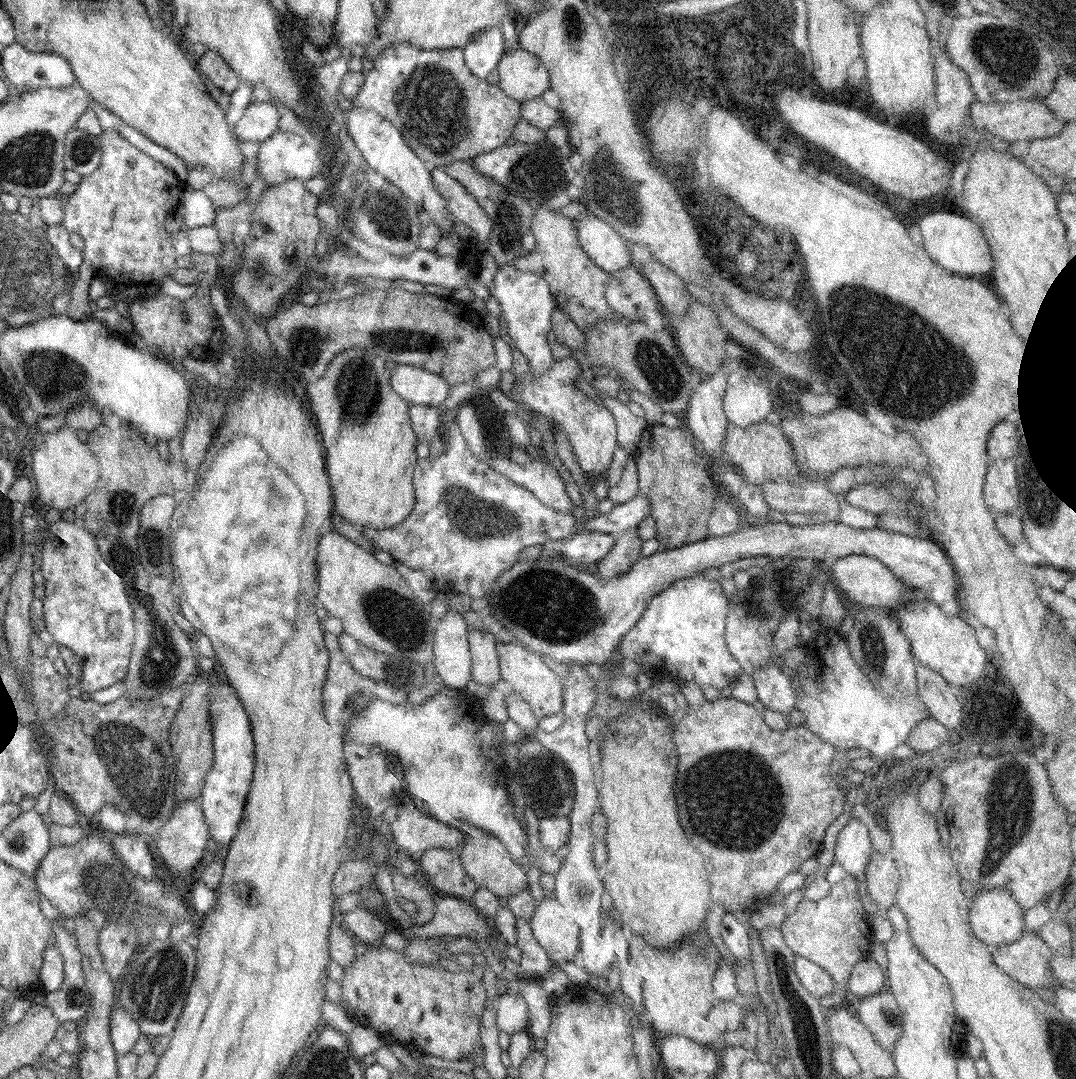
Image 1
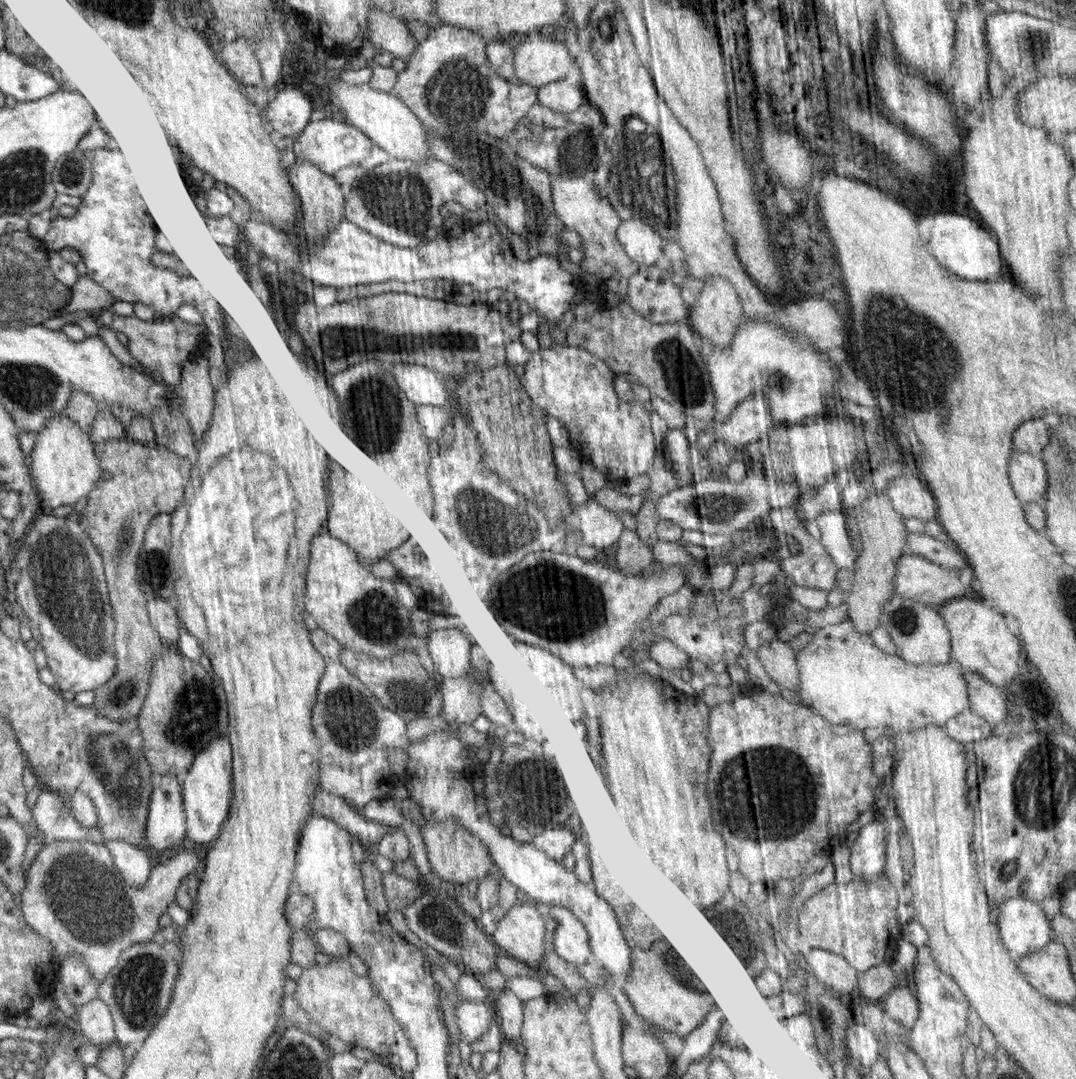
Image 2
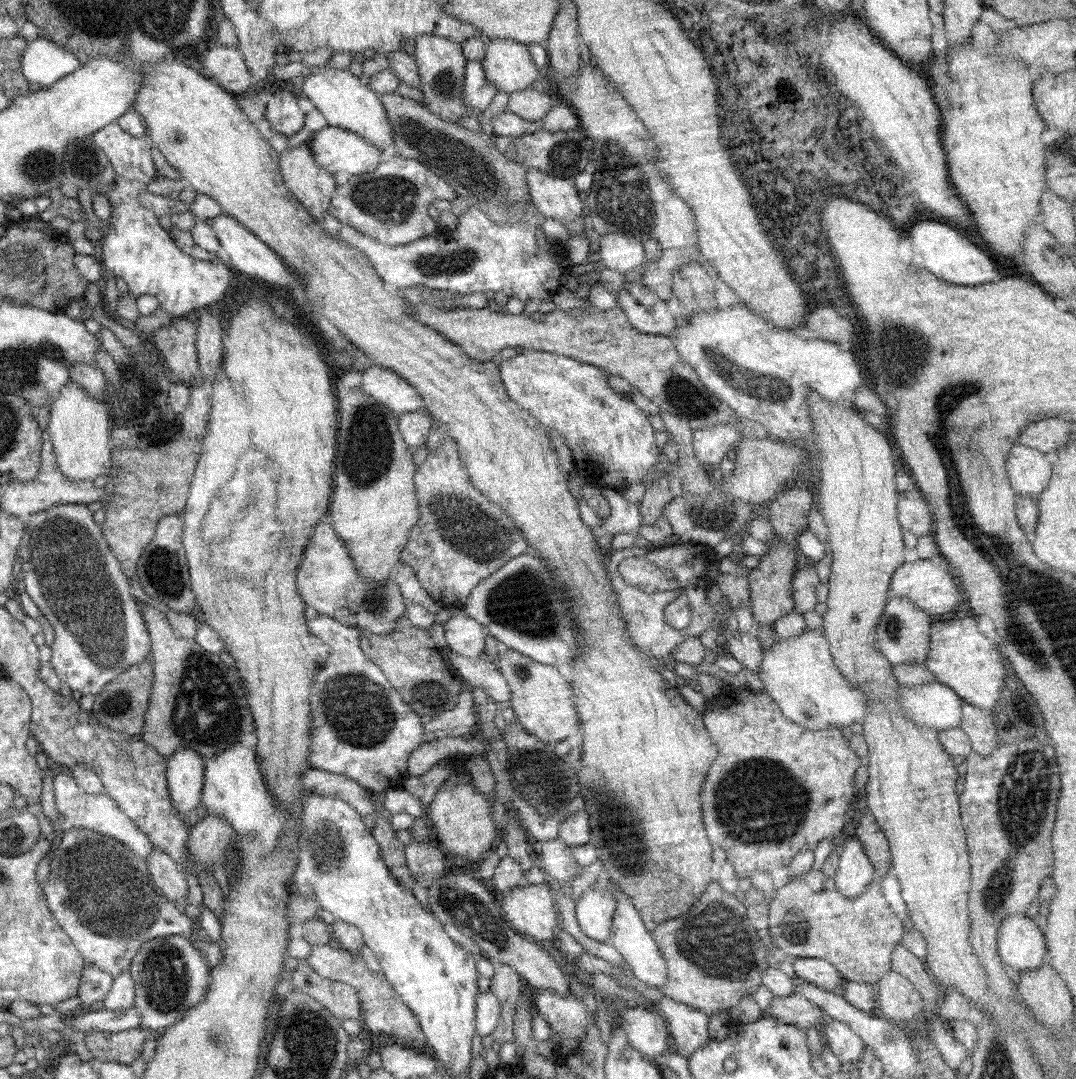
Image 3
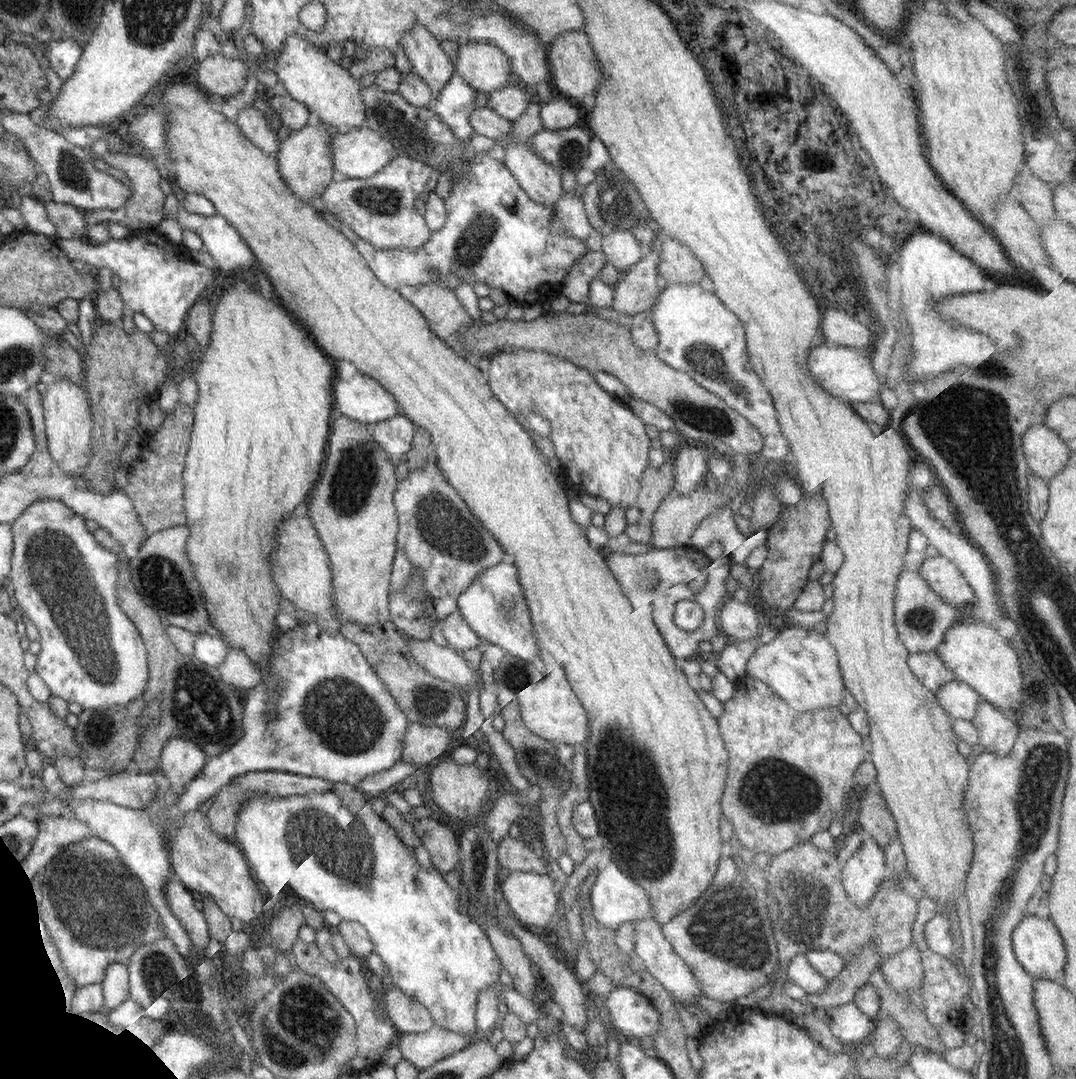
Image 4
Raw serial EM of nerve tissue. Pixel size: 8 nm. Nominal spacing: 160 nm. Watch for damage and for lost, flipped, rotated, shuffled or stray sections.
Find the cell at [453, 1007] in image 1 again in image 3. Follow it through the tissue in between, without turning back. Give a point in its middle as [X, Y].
[384, 1011]

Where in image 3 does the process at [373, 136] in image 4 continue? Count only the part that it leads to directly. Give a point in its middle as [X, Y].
[338, 150]

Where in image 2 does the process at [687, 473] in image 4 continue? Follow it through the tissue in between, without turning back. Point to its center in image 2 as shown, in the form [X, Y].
[751, 421]

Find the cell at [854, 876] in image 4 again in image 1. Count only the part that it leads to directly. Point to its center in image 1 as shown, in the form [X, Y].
[853, 847]

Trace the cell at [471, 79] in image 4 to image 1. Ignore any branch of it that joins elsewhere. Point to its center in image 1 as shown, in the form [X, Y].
[521, 76]

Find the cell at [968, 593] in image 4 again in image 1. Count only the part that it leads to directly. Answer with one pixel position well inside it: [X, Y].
[866, 580]

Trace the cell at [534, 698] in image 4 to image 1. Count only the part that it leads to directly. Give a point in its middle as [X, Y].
[531, 676]

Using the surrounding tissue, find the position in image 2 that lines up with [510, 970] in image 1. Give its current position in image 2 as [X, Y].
[482, 977]

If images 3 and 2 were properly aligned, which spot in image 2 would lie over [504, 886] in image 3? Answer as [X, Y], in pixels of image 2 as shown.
[486, 899]

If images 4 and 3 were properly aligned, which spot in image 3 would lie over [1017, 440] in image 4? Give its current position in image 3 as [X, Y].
[1009, 447]

